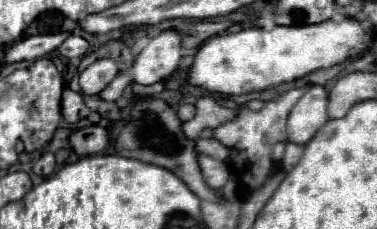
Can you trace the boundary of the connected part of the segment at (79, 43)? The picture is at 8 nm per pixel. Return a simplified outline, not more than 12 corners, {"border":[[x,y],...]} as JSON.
{"border":[[68,36],[56,50],[62,58],[78,58],[88,50],[80,36]]}

